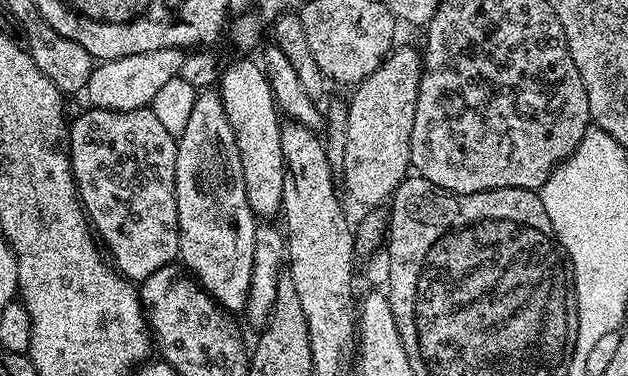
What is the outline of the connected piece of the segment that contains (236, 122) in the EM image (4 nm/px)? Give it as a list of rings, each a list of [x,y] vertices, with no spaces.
[[[238,58],[235,64],[221,69],[220,91],[228,122],[236,134],[236,146],[240,146],[240,166],[244,166],[244,190],[248,194],[248,206],[255,217],[279,215],[284,194],[284,154],[280,150],[282,124],[277,107],[272,106],[269,83],[264,82],[264,72],[250,58]]]

